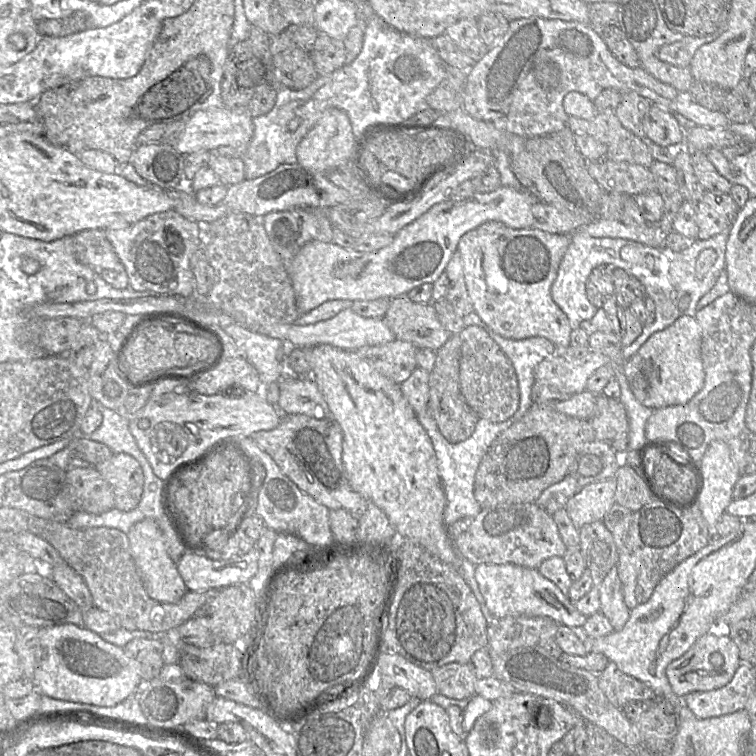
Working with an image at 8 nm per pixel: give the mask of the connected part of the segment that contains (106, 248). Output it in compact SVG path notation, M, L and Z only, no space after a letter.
M91 229L74 235L76 256L91 267L105 282L125 289L129 281L123 264L106 238L105 230Z

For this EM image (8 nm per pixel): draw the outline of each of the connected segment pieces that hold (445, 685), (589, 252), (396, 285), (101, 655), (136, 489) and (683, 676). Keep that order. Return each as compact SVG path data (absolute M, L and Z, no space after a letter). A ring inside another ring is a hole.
M449 663L430 672L440 694L457 700L469 700L475 695L477 678L468 664Z
M582 229L571 235L571 243L551 287L551 296L567 315L572 330L578 329L581 322L591 319L598 311L587 298L586 282L593 269L600 265L611 264L635 276L645 287L646 296L655 304L655 320L643 325L636 340L622 349L624 360L632 357L654 333L664 330L681 316L695 317L698 310L730 291L725 270L729 231L708 240L694 240L688 249L681 252L621 238L595 238Z
M501 186L488 193L475 193L461 200L447 200L429 209L413 223L394 235L393 242L371 253L347 250L335 243L311 241L305 244L289 266L289 275L295 293L299 314L307 313L329 300L375 300L393 299L405 296L410 290L423 285L433 284L445 272L461 237L480 225L496 221L512 229L533 228L532 206L537 200L530 193Z
M62 624L40 629L39 661L32 680L36 690L41 694L75 703L109 707L133 695L143 682L141 664L137 660L127 655L123 648L106 642L99 634L84 625Z
M125 453L113 454L95 468L112 488L115 508L131 511L137 507L143 493L144 474L135 458Z
M716 629L698 638L688 652L672 661L666 668L666 675L673 692L678 696L683 697L691 692L710 691L727 685L732 680L740 662L741 659L739 657L739 648L737 645L726 633L720 631L720 629ZM715 652L721 653L724 657L724 664L720 668L713 666L710 661L711 655Z

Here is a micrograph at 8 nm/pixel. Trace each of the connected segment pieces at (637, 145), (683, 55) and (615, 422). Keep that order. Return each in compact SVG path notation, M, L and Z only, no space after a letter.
M601 111L591 120L569 117L567 128L574 135L589 135L608 147L606 159L650 168L652 154L646 142L623 127L614 111Z
M727 8L723 11L716 31L704 37L684 36L681 40L658 48L656 55L658 59L677 67L688 67L690 61L703 44L710 43L717 39L727 26Z
M597 394L596 407L589 419L596 440L606 443L618 454L628 450L629 422L620 400Z

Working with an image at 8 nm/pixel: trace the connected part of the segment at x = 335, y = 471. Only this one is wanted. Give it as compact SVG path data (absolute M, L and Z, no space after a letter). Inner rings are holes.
M305 414L283 415L274 429L258 431L249 437L273 458L282 473L301 491L329 510L345 509L357 519L367 510L369 501L354 491L346 479L342 463L343 432L336 420L316 419Z

